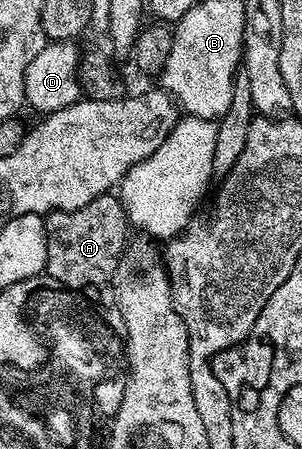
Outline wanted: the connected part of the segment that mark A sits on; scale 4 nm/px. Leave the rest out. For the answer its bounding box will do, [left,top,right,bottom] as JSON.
[45,193,128,305]

